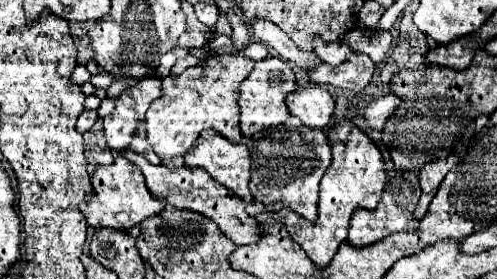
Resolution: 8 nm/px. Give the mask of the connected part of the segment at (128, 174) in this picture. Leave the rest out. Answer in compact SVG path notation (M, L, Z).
M121 154L115 156L115 162L111 166L99 166L91 176L91 184L93 192L87 196L87 202L81 204L81 212L87 224L93 228L107 226L117 230L129 230L133 224L141 224L145 218L155 216L155 212L161 212L167 204L165 198L157 198L149 192L137 164L131 164Z

